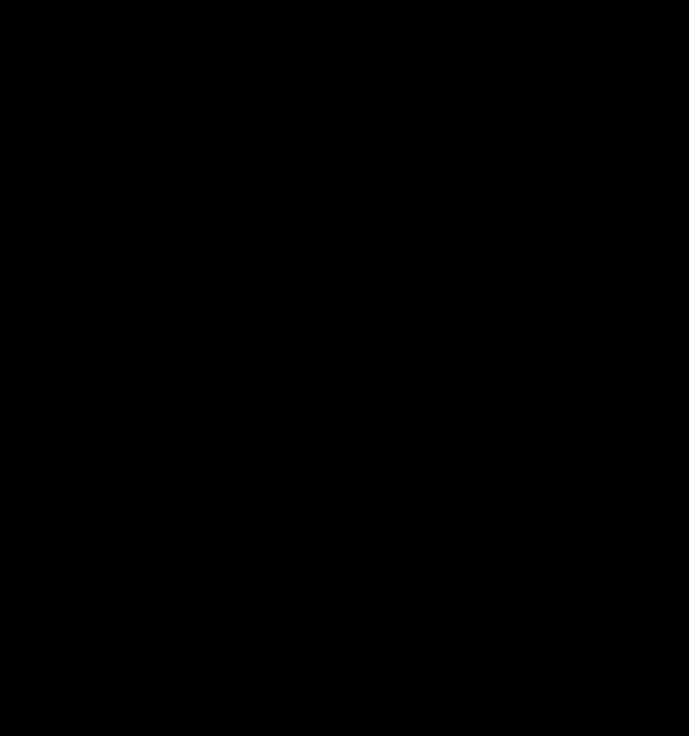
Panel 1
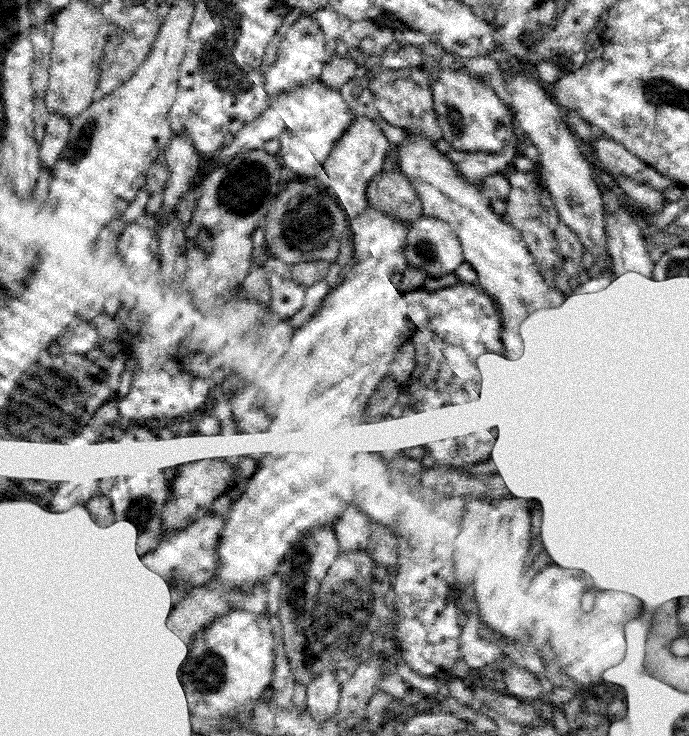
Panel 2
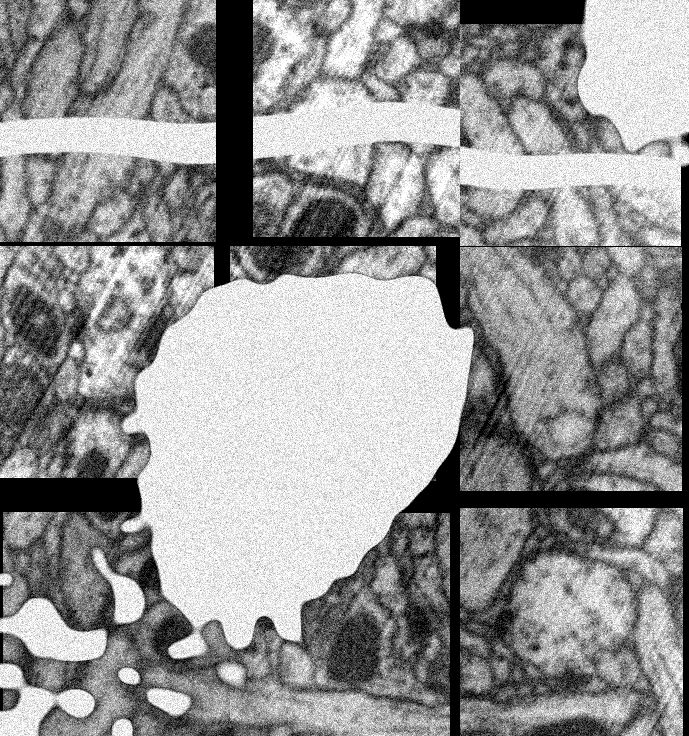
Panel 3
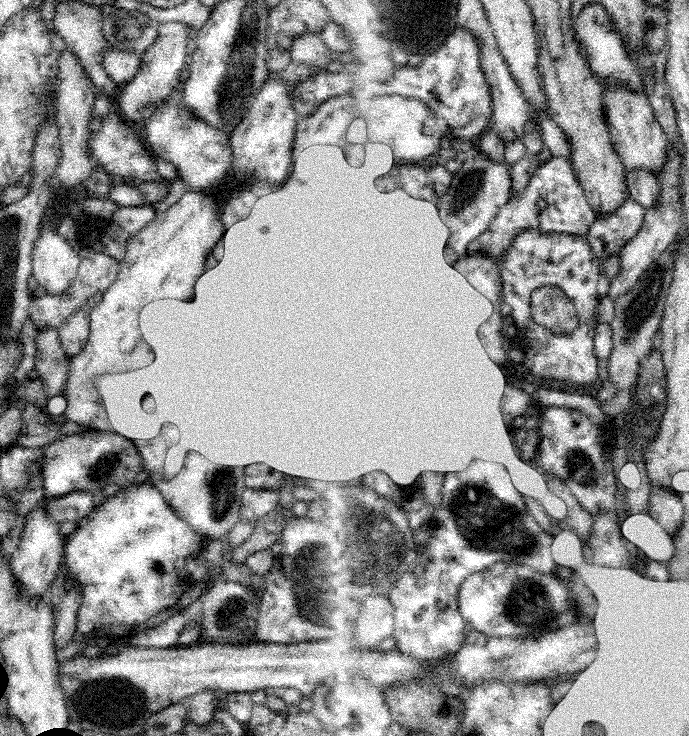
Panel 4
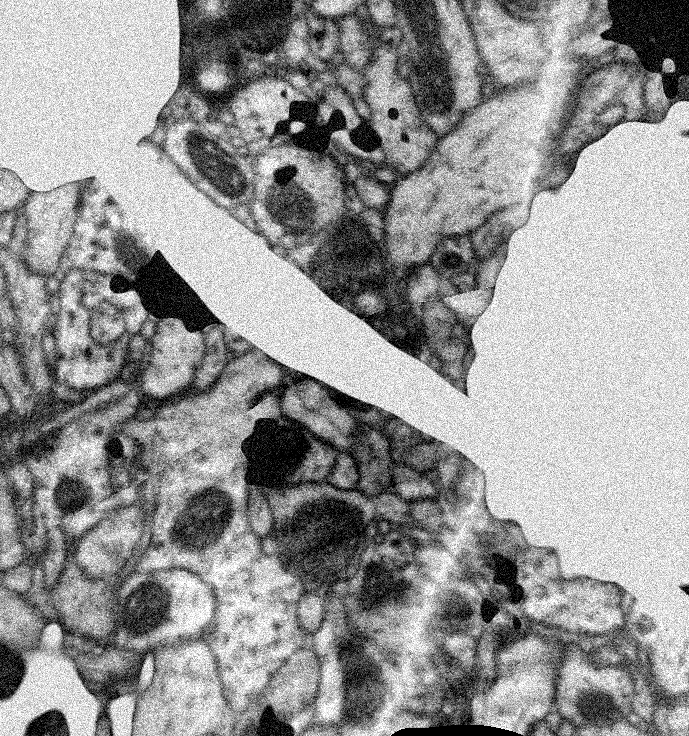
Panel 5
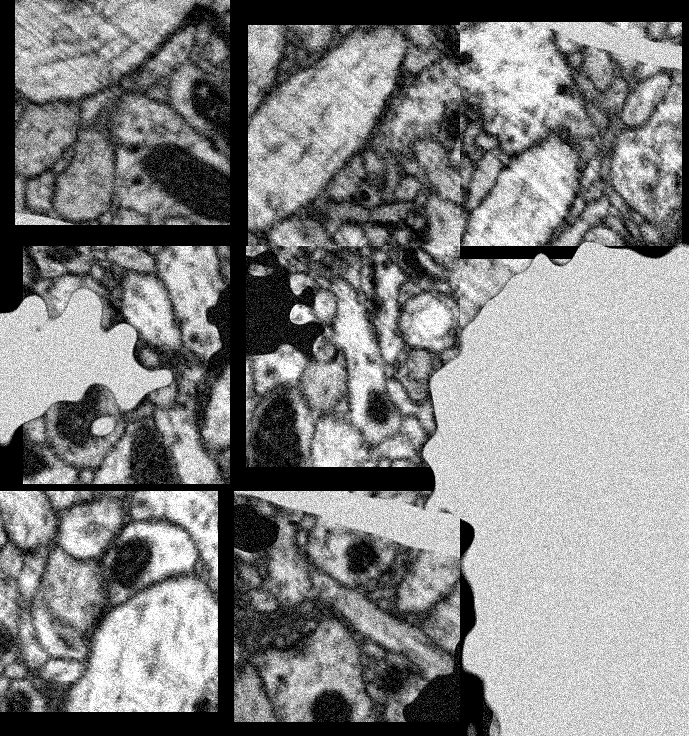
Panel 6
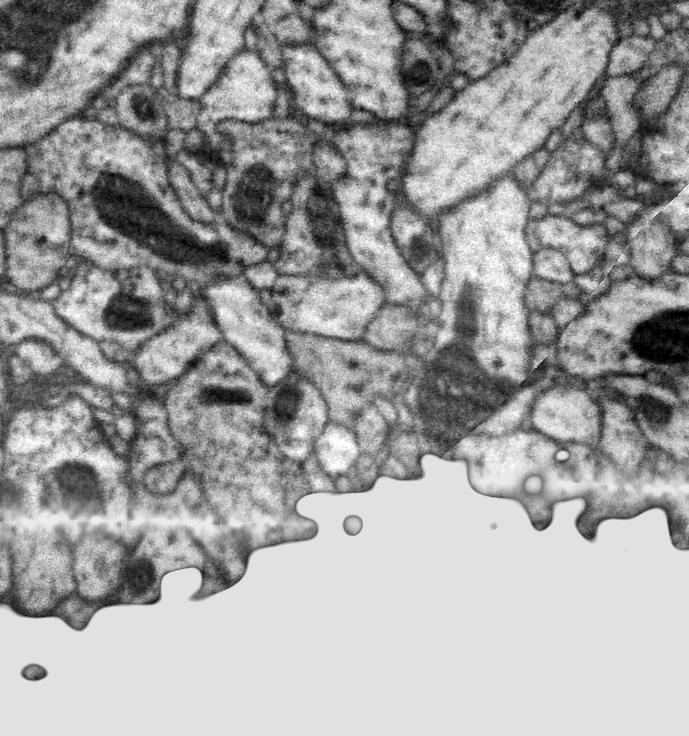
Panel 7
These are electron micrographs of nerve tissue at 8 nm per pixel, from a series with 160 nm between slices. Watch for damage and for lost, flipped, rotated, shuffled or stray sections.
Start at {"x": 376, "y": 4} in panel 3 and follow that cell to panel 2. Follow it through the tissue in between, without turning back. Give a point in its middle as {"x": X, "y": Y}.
{"x": 302, "y": 56}

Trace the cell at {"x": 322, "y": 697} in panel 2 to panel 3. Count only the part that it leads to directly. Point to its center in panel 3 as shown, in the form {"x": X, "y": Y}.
{"x": 297, "y": 672}

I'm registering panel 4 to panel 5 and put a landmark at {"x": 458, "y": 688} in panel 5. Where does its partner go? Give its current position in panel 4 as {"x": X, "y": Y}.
{"x": 240, "y": 688}

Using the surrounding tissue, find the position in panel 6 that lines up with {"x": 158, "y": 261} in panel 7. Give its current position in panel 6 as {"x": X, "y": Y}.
{"x": 201, "y": 211}

